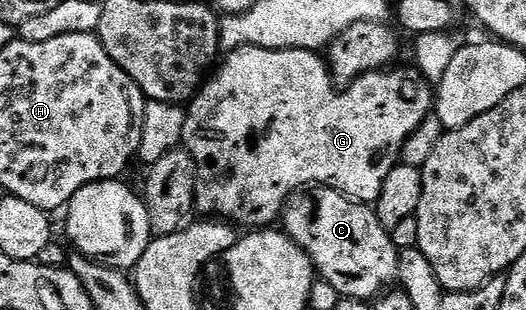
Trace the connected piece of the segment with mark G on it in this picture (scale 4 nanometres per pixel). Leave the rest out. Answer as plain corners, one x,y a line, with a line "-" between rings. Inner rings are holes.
241,45
233,49
219,62
218,68
205,80
201,90
192,98
186,109
184,135
186,148
193,159
202,165
202,201
212,209
221,209
223,216
228,219
241,217
249,221
252,227
268,227
272,221
283,214
290,198
297,191
305,187
327,187
339,189
345,197
361,203
375,203
382,195
382,187
386,183
386,175
394,171
394,167
401,164
404,144
412,138
412,132
424,121
429,120
434,109
434,85
419,69
378,69
375,73
364,73
357,81
351,82
339,93
335,89
332,71
327,60
319,52
310,49
263,49
257,45

